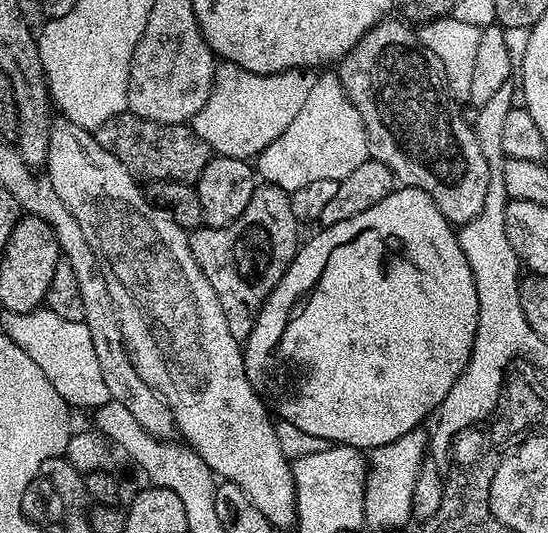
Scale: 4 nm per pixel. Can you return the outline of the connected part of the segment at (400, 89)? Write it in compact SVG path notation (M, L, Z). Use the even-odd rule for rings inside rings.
M384 20L378 26L373 27L372 30L366 32L362 37L362 41L358 45L354 45L354 49L350 49L350 53L340 60L338 64L340 85L362 117L364 138L368 141L369 156L377 159L382 165L386 165L386 169L390 169L393 180L400 187L413 187L414 189L422 189L422 193L430 193L434 205L438 205L438 209L448 218L449 223L453 225L469 223L471 219L478 217L478 213L482 209L482 201L486 201L486 185L488 184L486 158L483 157L482 151L479 149L479 141L475 139L473 124L468 119L466 121L463 115L460 114L459 104L450 93L442 61L438 59L437 54L432 53L426 46L419 44L417 34L412 29L410 31L404 24L394 20Z

